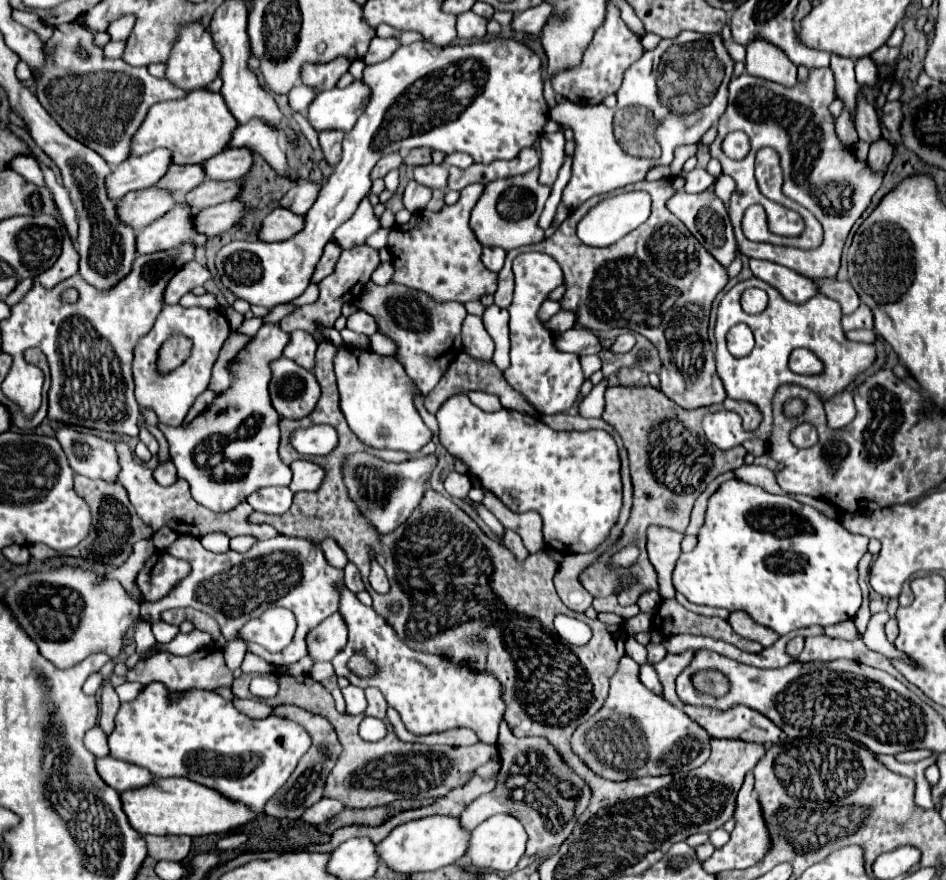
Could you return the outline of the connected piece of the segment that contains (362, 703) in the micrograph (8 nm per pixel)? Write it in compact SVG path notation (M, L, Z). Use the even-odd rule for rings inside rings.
M348 686L348 688L342 688L342 696L346 700L346 712L348 714L362 714L366 712L366 696L364 696L364 690L360 690L358 686Z

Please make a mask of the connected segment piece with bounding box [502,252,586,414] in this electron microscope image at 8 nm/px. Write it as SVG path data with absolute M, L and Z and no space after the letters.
M544 252L518 254L512 268L514 268L514 276L516 276L514 300L508 306L512 348L510 348L510 368L506 368L502 372L502 376L540 414L568 412L576 404L576 400L580 396L580 388L586 380L584 372L580 368L580 358L578 358L578 354L560 352L554 344L556 336L538 318L540 304L546 302L548 294L564 282L562 268L560 268L560 264L556 264L556 260L552 260L552 256L548 256Z

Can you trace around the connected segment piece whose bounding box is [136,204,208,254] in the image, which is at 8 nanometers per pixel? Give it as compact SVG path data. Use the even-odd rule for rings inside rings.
M176 204L162 218L158 218L142 232L138 232L136 236L138 254L154 254L188 242L194 244L196 248L202 248L208 238L196 232L194 216L196 216L196 210L184 208L184 204Z

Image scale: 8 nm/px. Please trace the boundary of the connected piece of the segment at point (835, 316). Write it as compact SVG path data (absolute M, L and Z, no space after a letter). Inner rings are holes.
M758 278L738 282L734 288L730 288L724 294L720 308L718 308L718 320L716 320L716 330L714 330L716 342L718 342L716 370L724 382L726 394L730 398L752 402L762 410L764 420L754 430L754 438L768 440L768 436L772 434L772 398L780 386L784 386L786 383L804 386L804 388L816 392L822 402L826 402L832 396L844 392L850 382L854 382L862 372L866 372L870 368L870 364L876 362L876 346L862 344L862 342L850 342L842 330L840 320L842 320L842 308L836 300L832 300L824 294L816 294L802 304L788 302L776 288L772 288L770 284L766 284ZM750 286L762 288L770 298L768 308L756 316L750 316L750 314L742 312L742 308L740 308L740 294ZM740 322L748 324L756 338L756 346L750 352L750 356L746 356L746 358L734 358L730 352L726 352L726 334L732 326L736 326ZM804 346L810 348L824 364L822 374L800 376L800 374L794 374L788 370L790 352L794 348L804 348Z

